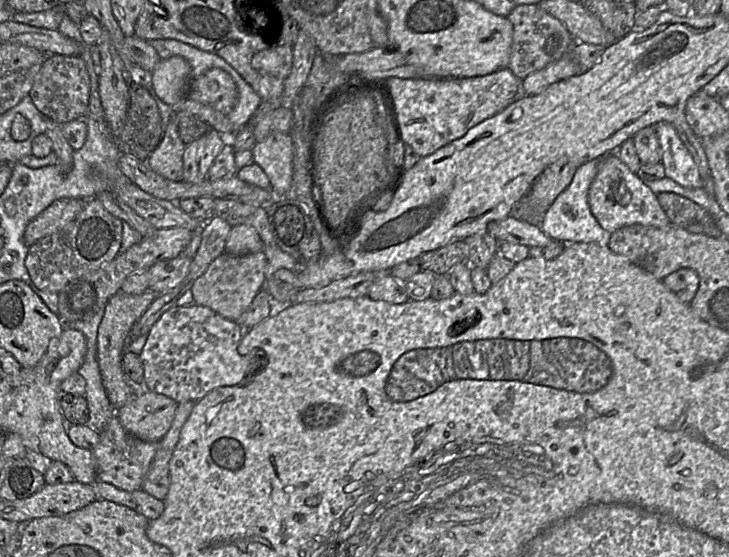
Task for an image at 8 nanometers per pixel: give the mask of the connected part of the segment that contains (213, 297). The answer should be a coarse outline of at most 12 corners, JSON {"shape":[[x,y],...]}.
{"shape":[[222,253],[194,303],[236,321],[265,281],[266,255]]}

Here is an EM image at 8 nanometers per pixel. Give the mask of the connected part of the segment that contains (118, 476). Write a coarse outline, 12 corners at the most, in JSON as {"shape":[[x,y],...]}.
{"shape":[[116,415],[93,449],[97,480],[141,489],[158,442]]}

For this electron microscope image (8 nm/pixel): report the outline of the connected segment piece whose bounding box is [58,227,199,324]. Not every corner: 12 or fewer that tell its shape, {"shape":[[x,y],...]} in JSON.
{"shape":[[156,229],[58,295],[65,324],[105,311],[129,276],[176,258],[194,232]]}

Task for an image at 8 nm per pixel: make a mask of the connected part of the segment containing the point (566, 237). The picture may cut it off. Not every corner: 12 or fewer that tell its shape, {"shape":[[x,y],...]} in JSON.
{"shape":[[602,158],[580,165],[539,226],[564,244],[608,245],[588,203]]}

